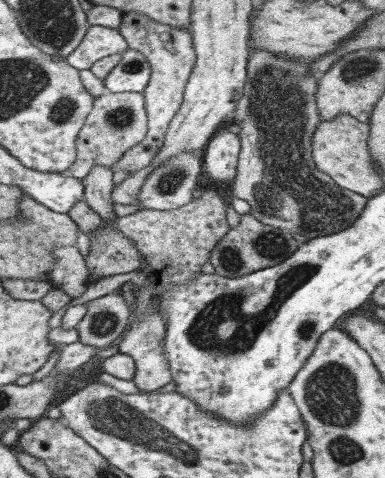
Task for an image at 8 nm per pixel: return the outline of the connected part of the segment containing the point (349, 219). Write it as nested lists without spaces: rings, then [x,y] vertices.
[[[250,49],[250,54],[246,92],[229,120],[242,144],[237,178],[231,186],[232,196],[249,203],[250,213],[261,222],[279,229],[285,228],[291,235],[297,233],[313,239],[346,230],[365,208],[368,199],[337,186],[329,175],[314,166],[311,137],[321,120],[317,103],[319,76],[309,71],[314,57],[279,57],[267,49]]]

